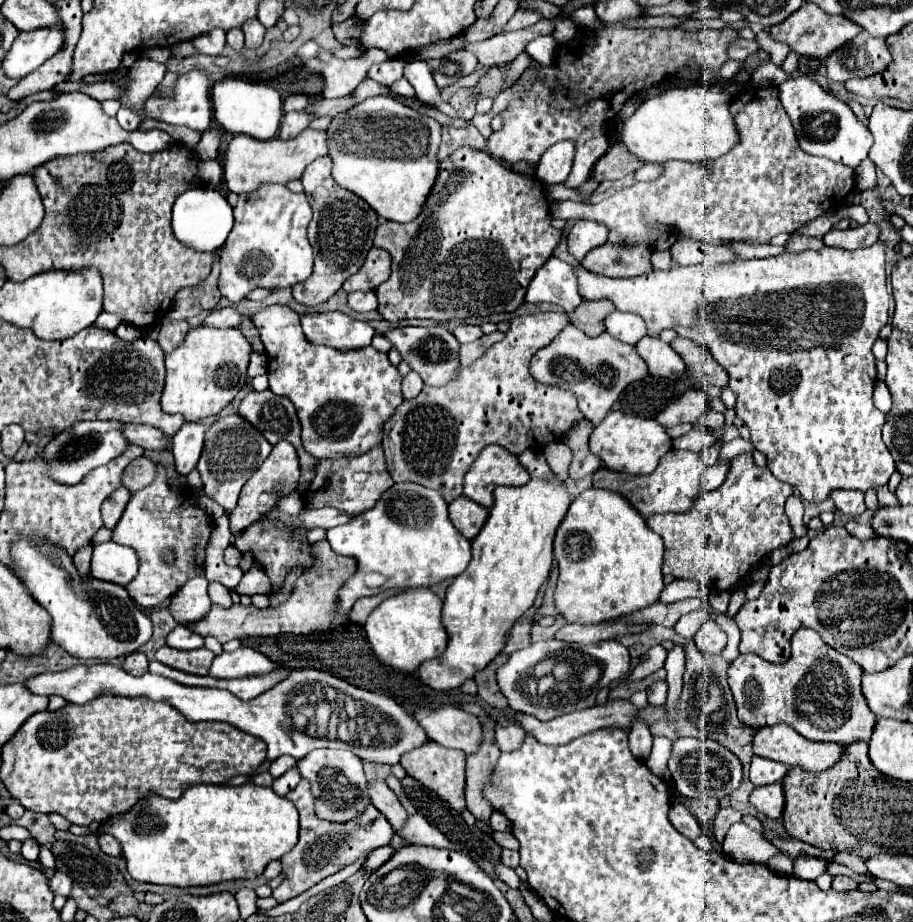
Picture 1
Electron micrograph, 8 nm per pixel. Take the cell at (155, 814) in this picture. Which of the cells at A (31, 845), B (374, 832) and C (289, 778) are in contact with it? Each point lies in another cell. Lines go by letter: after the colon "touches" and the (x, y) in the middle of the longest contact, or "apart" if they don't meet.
A: apart
B: touches (299, 826)
C: touches (277, 792)

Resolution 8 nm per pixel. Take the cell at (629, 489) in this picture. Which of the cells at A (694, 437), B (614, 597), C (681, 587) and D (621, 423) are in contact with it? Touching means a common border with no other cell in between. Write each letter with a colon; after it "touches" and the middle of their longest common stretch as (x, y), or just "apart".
A: touches (685, 449)
B: touches (623, 497)
C: apart
D: touches (635, 474)

